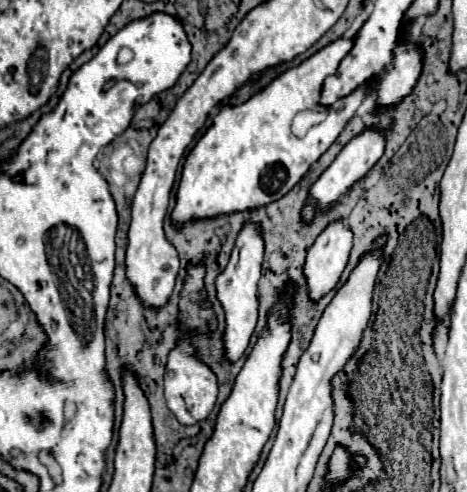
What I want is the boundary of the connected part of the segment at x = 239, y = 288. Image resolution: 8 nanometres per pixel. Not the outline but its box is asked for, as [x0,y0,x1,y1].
[216,221,264,361]

